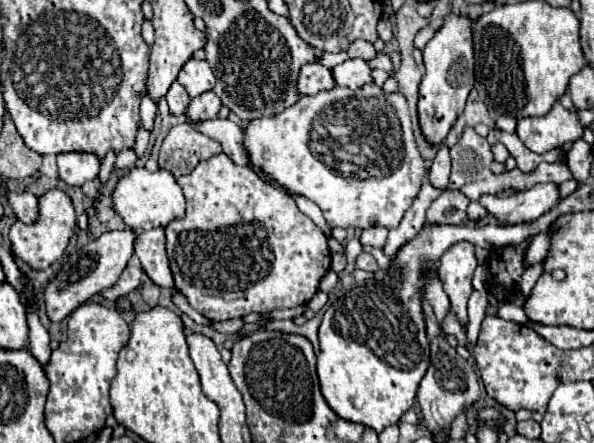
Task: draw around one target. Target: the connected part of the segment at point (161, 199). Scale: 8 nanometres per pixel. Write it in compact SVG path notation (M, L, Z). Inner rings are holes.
M132 168L128 174L124 174L116 188L112 190L112 208L124 224L136 232L152 230L152 228L166 228L166 224L174 218L184 216L184 196L180 186L176 184L176 178L168 170L156 170L146 172L144 168Z

